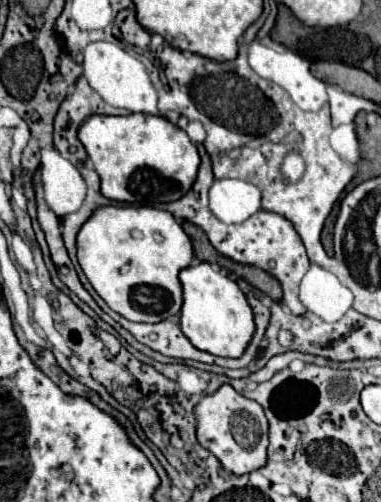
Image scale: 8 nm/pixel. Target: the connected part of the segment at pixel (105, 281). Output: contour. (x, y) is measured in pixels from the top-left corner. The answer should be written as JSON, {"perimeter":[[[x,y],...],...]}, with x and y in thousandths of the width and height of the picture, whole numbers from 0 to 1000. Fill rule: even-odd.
{"perimeter":[[[260,412],[202,464],[202,520],[255,588],[318,631],[417,643],[470,627],[480,580],[470,540],[507,520],[507,488],[459,432],[409,412]]]}

